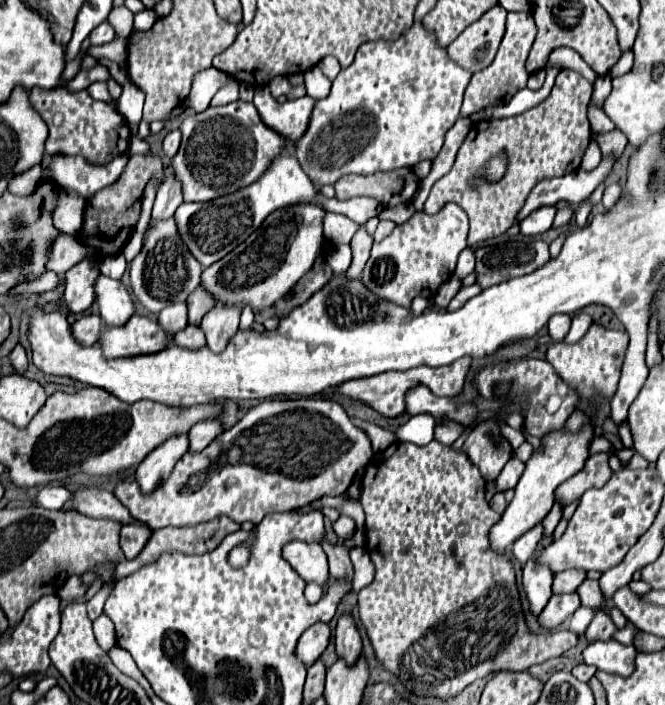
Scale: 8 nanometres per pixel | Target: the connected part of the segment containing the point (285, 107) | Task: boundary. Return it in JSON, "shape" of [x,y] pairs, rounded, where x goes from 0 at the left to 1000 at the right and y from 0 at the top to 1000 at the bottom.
{"shape":[[[398,119],[383,125],[380,148],[386,150],[402,179],[414,182],[420,190],[432,193],[441,201],[456,190],[456,182],[462,182],[462,170],[468,165],[468,153],[474,142],[465,133],[459,133],[453,139],[441,139],[441,142],[432,142],[429,148],[420,148],[408,136],[405,122]]]}

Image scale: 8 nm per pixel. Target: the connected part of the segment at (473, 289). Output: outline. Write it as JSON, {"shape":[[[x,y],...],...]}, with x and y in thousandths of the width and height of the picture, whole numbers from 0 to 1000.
{"shape":[[[711,403],[711,406],[696,406],[687,417],[684,417],[684,423],[675,428],[675,434],[672,434],[672,440],[675,443],[681,443],[681,440],[687,440],[687,437],[693,437],[708,420],[717,420],[723,414],[723,409],[717,406],[717,403]]]}

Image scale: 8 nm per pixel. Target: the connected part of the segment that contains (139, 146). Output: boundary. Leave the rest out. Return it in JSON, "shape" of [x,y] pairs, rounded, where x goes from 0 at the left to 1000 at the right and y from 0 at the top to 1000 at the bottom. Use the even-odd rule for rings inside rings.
{"shape":[[[197,196],[197,204],[194,204],[194,218],[227,218],[227,204],[221,199],[206,199],[206,196]]]}

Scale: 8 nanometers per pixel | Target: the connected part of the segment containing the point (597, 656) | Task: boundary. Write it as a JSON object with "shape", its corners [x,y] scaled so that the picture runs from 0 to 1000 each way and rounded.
{"shape":[[[928,908],[889,911],[877,922],[880,942],[892,942],[907,953],[946,959],[955,950],[955,919],[937,916]]]}

